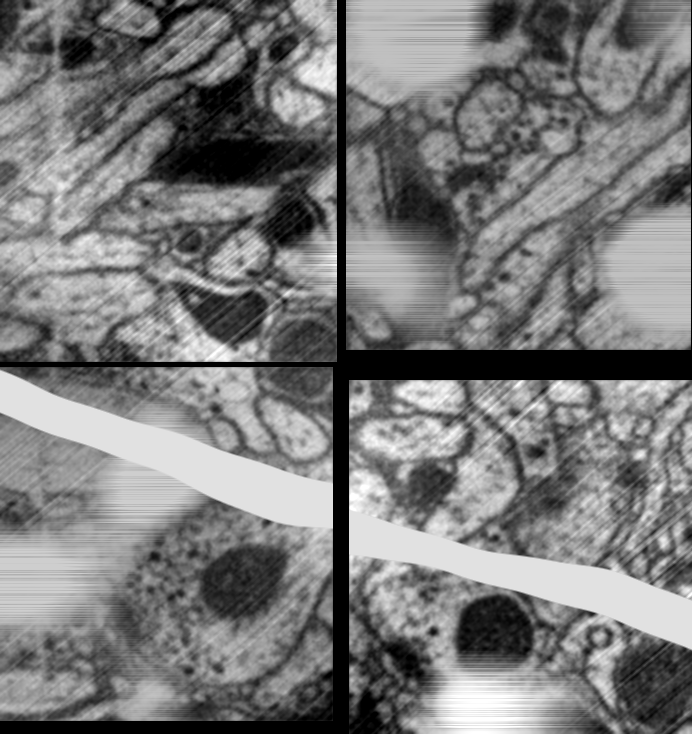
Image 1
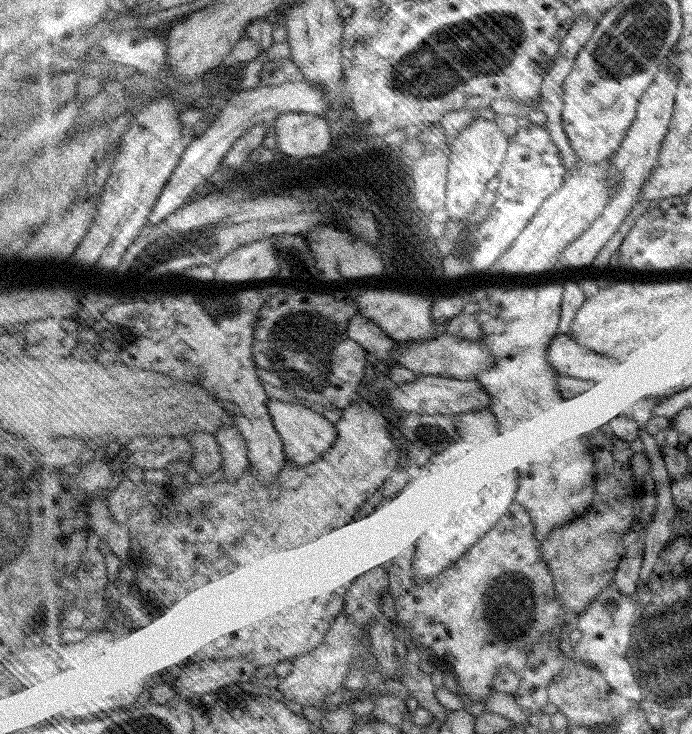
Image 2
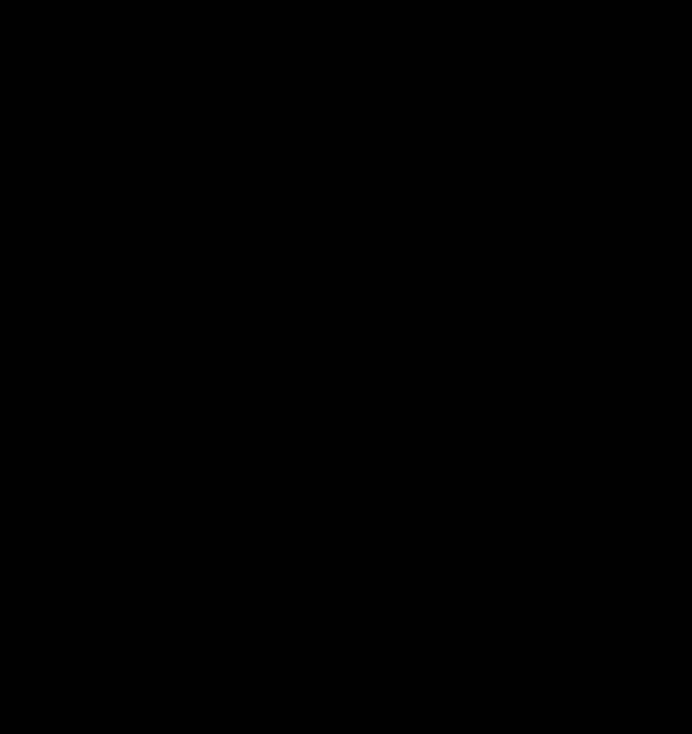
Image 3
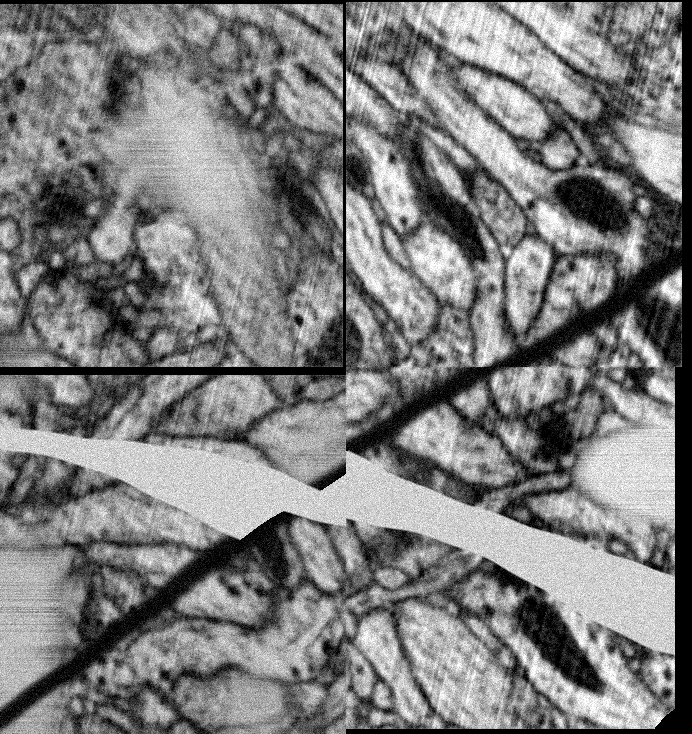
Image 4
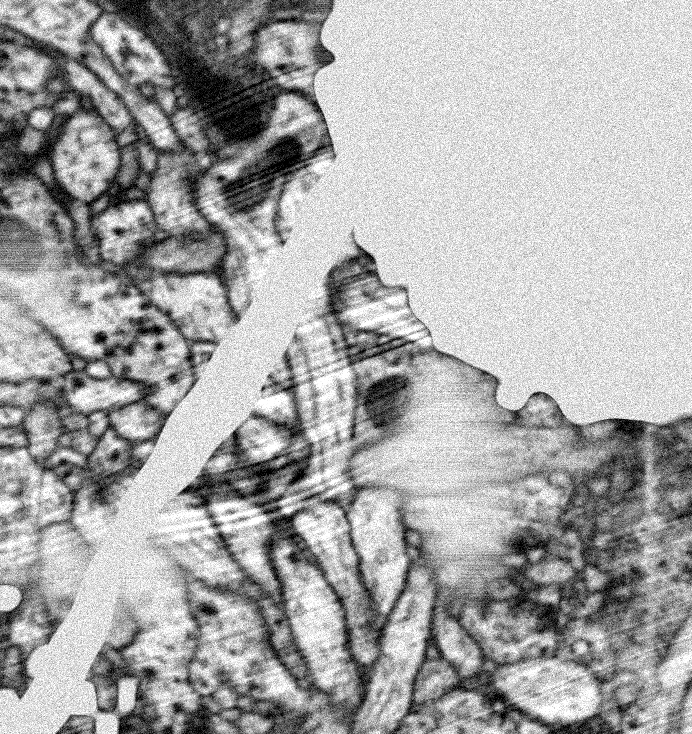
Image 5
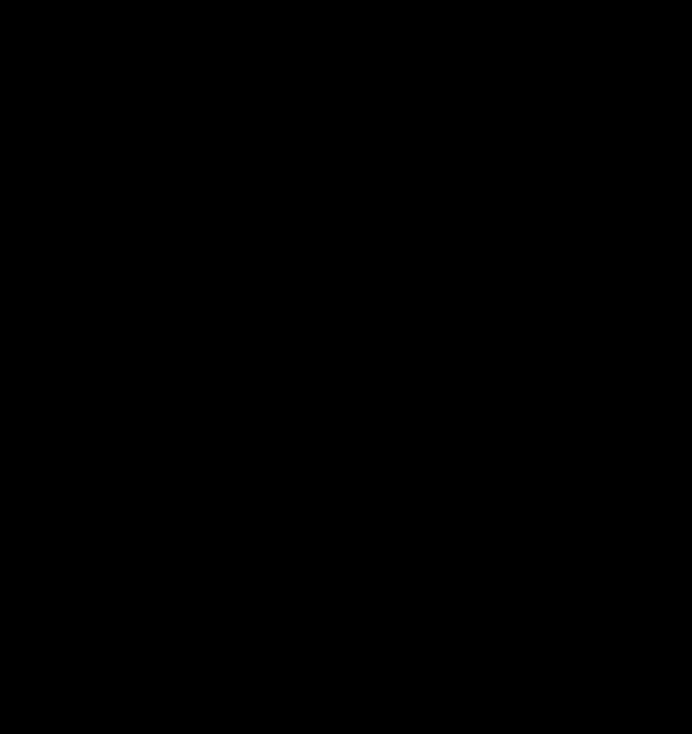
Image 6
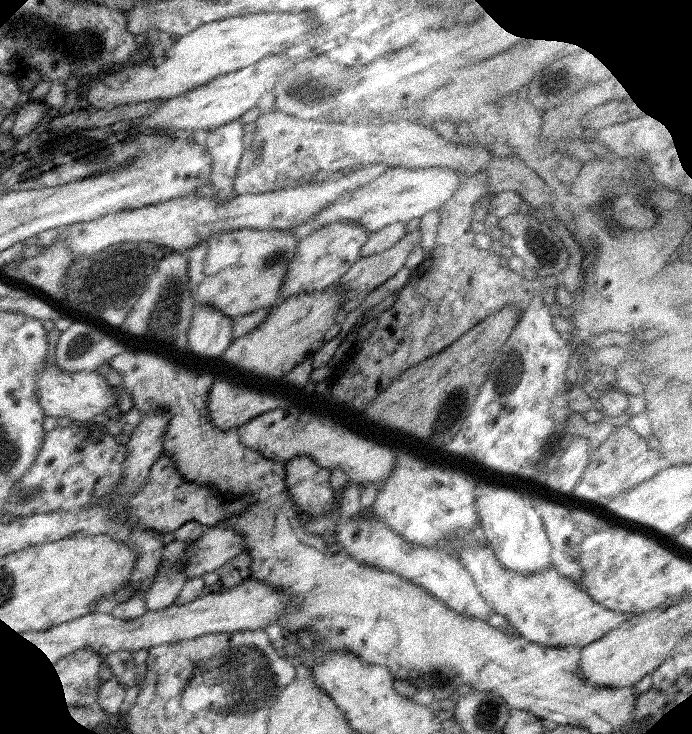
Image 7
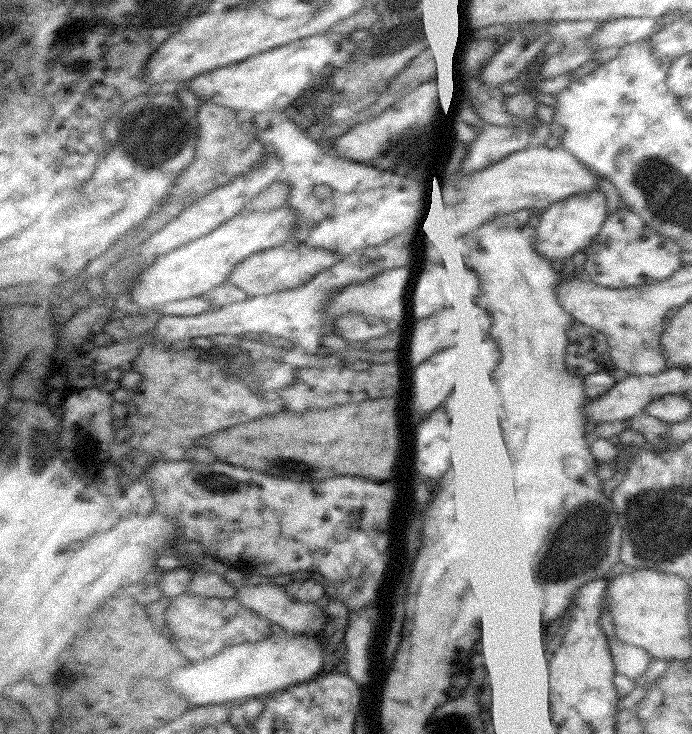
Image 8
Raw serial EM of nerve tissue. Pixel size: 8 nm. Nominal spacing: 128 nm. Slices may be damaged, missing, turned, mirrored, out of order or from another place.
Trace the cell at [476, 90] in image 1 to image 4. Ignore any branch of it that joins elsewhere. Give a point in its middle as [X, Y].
[527, 380]

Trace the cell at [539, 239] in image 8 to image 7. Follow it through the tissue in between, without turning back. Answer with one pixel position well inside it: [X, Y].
[80, 396]

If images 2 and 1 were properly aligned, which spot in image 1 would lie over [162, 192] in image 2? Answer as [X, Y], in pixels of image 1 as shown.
[165, 155]

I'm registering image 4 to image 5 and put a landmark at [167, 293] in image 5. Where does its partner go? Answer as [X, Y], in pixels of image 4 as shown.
[440, 447]

